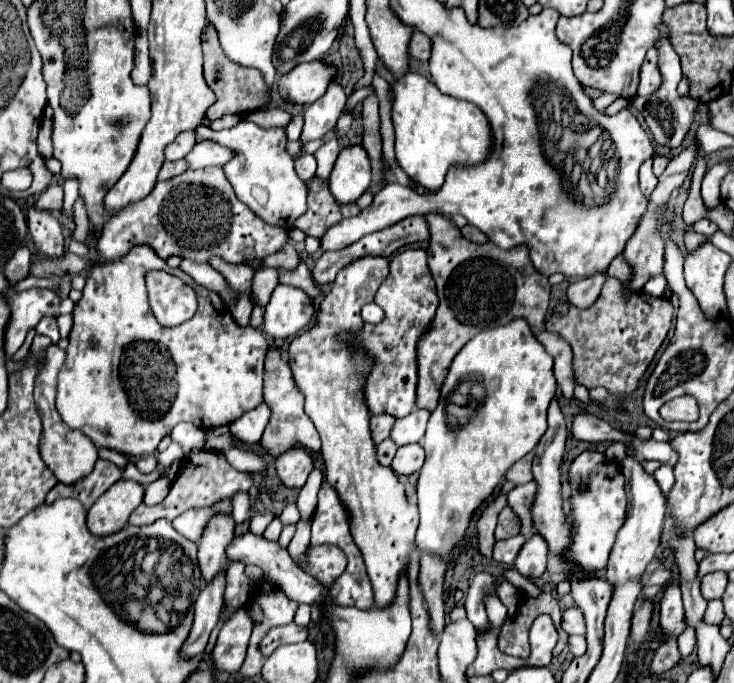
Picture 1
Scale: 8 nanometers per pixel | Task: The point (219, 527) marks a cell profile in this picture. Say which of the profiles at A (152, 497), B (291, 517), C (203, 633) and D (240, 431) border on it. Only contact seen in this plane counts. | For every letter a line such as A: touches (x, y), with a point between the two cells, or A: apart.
A: apart
B: apart
C: touches (214, 576)
D: apart

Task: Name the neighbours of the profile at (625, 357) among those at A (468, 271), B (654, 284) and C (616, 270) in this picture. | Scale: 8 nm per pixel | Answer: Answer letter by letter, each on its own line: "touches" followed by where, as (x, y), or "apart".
A: touches (566, 341)
B: touches (651, 294)
C: touches (618, 279)

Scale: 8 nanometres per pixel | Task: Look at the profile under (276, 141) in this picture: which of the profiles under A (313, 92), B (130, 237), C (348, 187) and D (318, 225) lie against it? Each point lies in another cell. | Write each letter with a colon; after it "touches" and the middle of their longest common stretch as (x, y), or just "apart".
A: apart
B: touches (247, 205)
C: apart
D: touches (307, 204)

